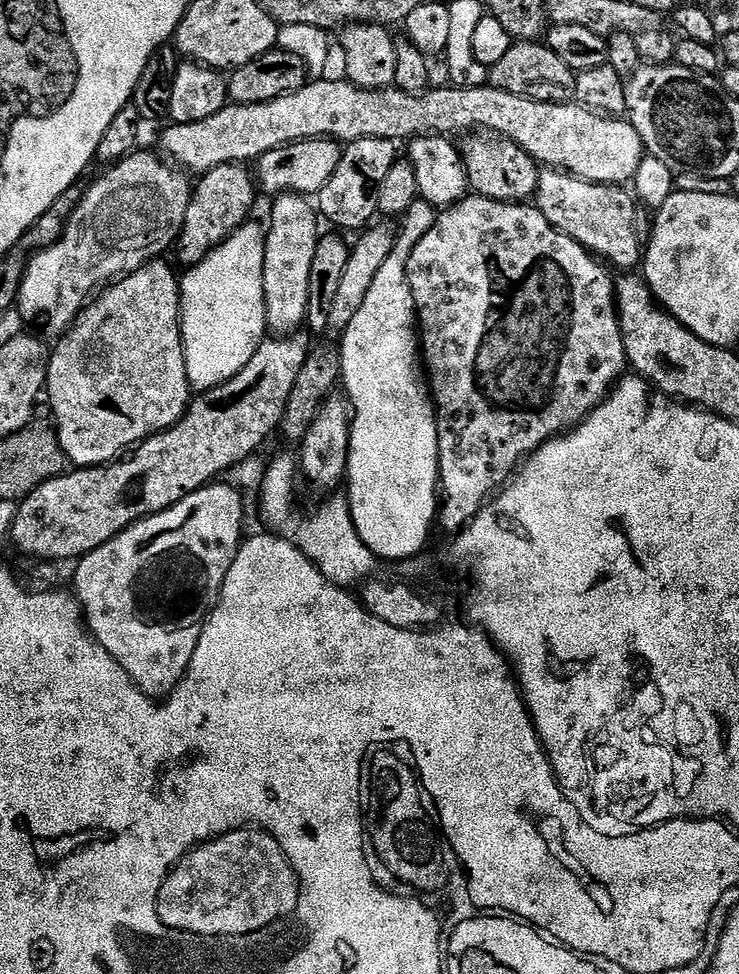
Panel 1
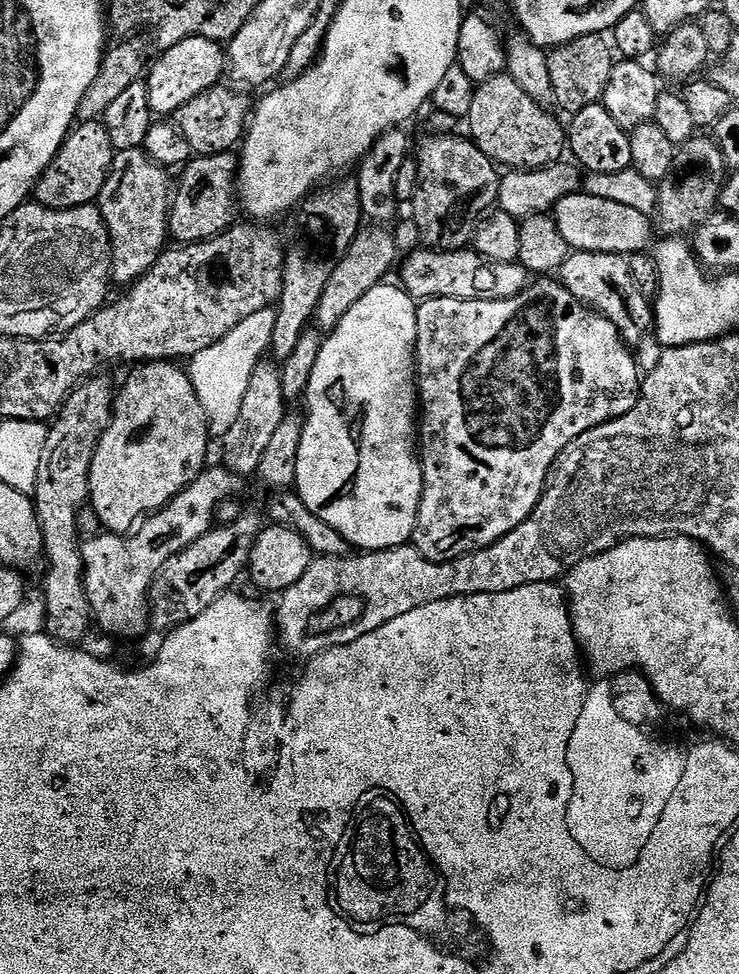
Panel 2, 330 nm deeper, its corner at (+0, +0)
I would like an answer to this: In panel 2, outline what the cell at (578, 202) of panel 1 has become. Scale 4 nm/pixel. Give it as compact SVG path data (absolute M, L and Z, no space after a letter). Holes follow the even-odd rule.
M573 251L560 268L558 279L566 290L570 290L570 294L574 294L574 298L614 322L625 344L637 346L653 331L654 308L638 290L628 259L627 255L619 252Z

